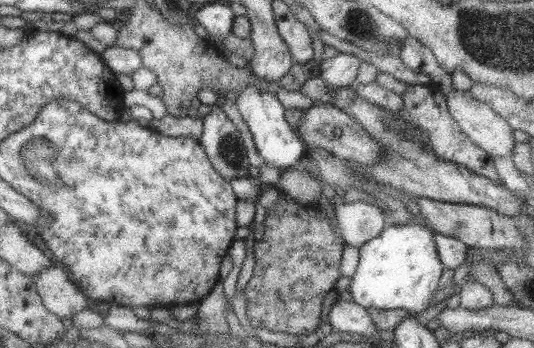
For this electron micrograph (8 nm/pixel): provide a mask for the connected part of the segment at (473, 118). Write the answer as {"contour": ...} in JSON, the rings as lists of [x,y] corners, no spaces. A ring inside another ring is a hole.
{"contour":[[[451,89],[443,91],[445,94],[445,106],[451,118],[457,122],[461,132],[488,156],[493,157],[511,157],[515,142],[512,137],[512,127],[505,120],[497,115],[486,103],[477,101],[469,93],[462,90]]]}

